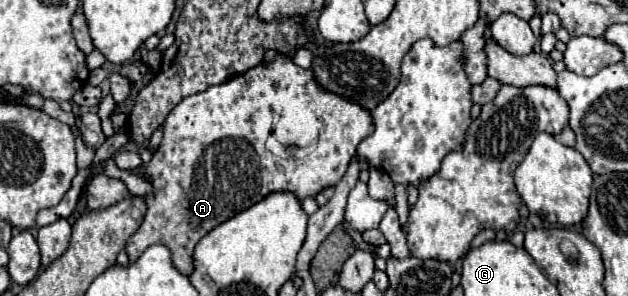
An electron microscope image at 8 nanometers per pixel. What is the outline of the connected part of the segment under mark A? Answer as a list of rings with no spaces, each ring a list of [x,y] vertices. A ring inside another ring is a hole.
[[[277,57],[269,67],[257,65],[247,73],[183,99],[165,119],[163,141],[157,149],[159,153],[153,153],[149,163],[133,169],[135,175],[149,177],[153,193],[143,197],[147,205],[145,219],[125,247],[129,261],[137,261],[143,249],[151,245],[165,245],[171,251],[173,267],[181,275],[189,275],[193,269],[193,249],[211,229],[263,201],[271,193],[287,191],[303,201],[305,197],[315,197],[325,187],[335,187],[345,175],[349,161],[355,157],[359,141],[367,135],[371,135],[371,113],[359,109],[359,105],[351,101],[333,97],[333,93],[323,93],[323,89],[315,85],[311,71],[297,67],[287,57]],[[271,111],[279,115],[277,125],[273,125]],[[273,133],[283,147],[293,151],[291,155],[277,157],[267,149],[267,137]],[[253,151],[259,155],[259,165],[253,165]]]

